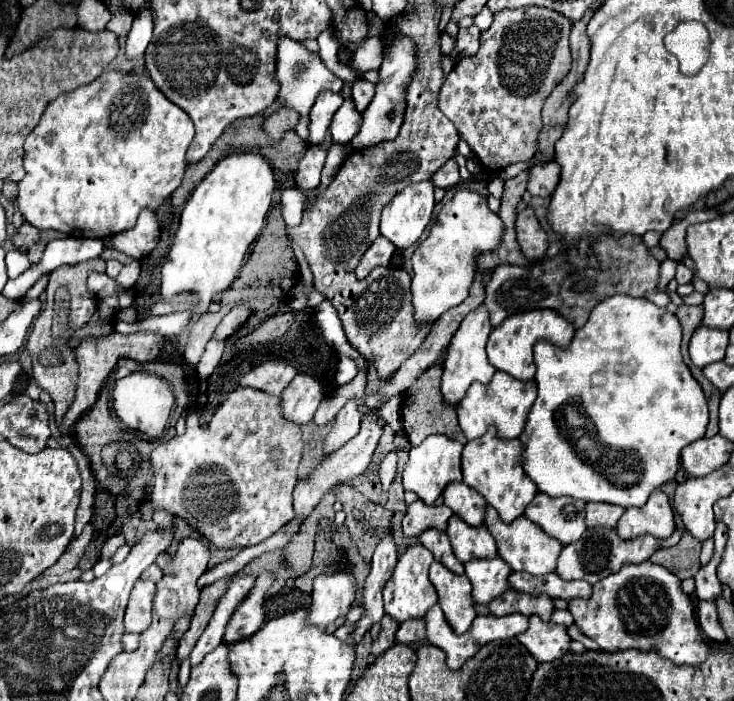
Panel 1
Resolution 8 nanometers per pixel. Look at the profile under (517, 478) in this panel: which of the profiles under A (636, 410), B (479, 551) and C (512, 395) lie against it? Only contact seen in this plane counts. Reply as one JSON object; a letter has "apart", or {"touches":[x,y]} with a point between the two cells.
{"A":{"touches":[524,467]},"B":"apart","C":{"touches":[502,439]}}

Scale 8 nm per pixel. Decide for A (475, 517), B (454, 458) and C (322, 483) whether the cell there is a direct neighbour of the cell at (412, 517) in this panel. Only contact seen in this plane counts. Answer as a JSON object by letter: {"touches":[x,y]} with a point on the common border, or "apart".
{"A":{"touches":[449,508]},"B":{"touches":[424,501]},"C":"apart"}

